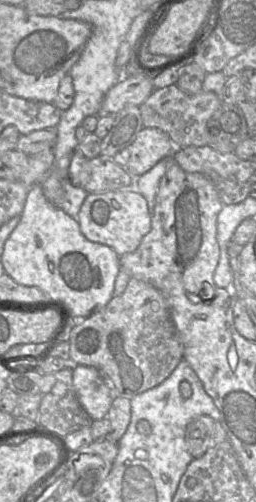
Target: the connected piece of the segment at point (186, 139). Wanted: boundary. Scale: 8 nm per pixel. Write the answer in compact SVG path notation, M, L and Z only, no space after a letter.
M176 84L155 89L139 105L144 127L156 128L168 135L175 148L207 145L207 122L222 104L213 92L184 93Z

